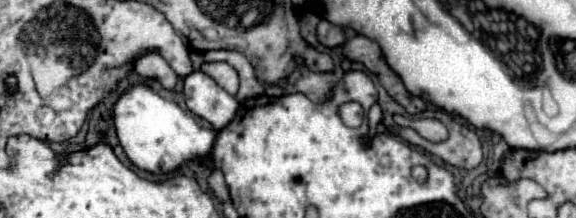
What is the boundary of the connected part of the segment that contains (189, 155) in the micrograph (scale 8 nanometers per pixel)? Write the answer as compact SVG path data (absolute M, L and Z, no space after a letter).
M138 85L124 93L114 105L114 125L120 145L128 159L150 173L170 173L192 159L206 159L214 147L216 129L196 125L194 117L182 111L176 103L162 99L150 87Z

